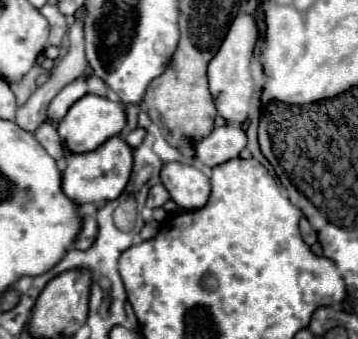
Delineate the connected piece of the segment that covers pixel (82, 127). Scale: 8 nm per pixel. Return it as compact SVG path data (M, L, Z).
M87 93L77 103L71 105L67 115L59 121L57 129L59 129L59 137L63 139L63 145L65 145L67 151L71 151L71 153L85 153L85 151L97 149L101 143L105 143L105 139L109 139L113 135L119 135L125 125L127 125L125 103L111 101L107 97Z

